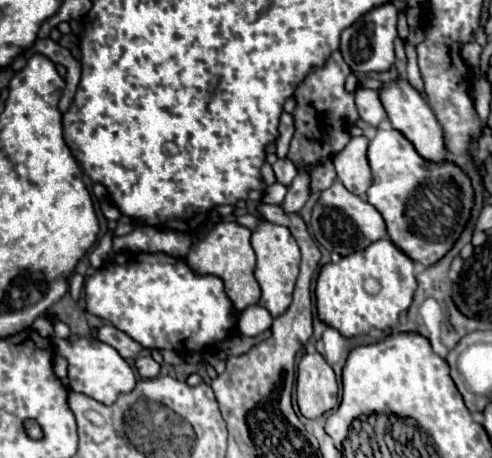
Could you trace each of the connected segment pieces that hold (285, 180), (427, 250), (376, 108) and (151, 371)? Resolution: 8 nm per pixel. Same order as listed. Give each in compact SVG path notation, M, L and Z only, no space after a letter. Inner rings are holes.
M278 159L274 165L272 165L274 173L276 173L276 181L282 183L282 185L290 185L292 179L296 177L296 167L290 159Z
M396 129L376 131L376 137L368 145L368 161L372 169L372 185L366 197L368 203L382 213L390 239L414 261L422 265L436 263L454 245L462 231L462 225L466 225L466 221L470 219L470 179L450 161L446 161L446 165L436 165L422 159L414 151L410 141ZM426 205L430 205L430 209L426 209ZM422 207L424 237L420 221L416 217L418 211L422 213Z
M358 89L356 91L356 107L358 107L360 119L372 127L378 127L382 121L388 119L378 93L372 89Z
M140 355L134 365L136 365L142 379L152 379L152 377L160 375L160 365L150 355Z

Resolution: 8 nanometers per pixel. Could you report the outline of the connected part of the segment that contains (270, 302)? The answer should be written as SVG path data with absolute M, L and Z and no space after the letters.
M260 219L258 225L252 229L252 249L256 253L256 281L262 289L260 305L270 311L272 317L280 317L288 305L292 303L292 291L298 277L298 265L300 265L300 249L296 245L296 239L292 233L288 233L288 227L270 223L268 219Z

